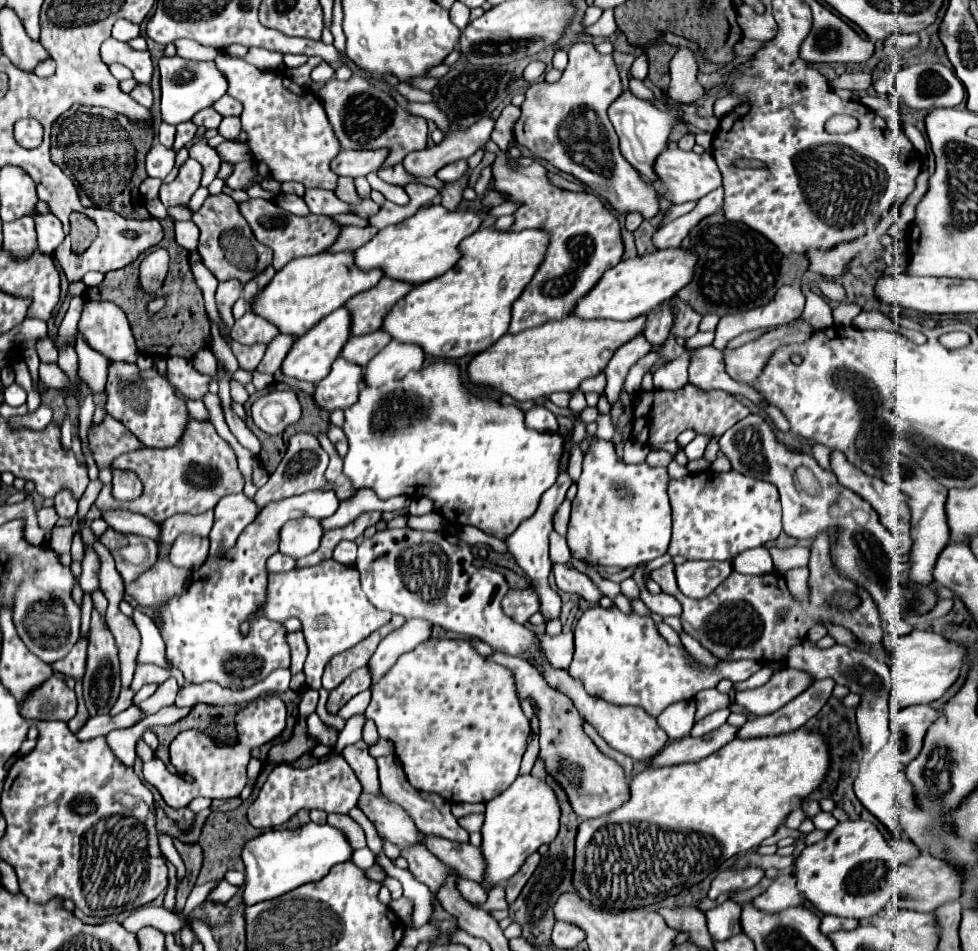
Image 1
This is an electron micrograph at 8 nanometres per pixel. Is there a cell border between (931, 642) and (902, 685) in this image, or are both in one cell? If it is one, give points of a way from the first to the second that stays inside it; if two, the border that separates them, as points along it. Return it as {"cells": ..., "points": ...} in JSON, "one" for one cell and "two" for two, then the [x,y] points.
{"cells":"one","points":[[902,675]]}

